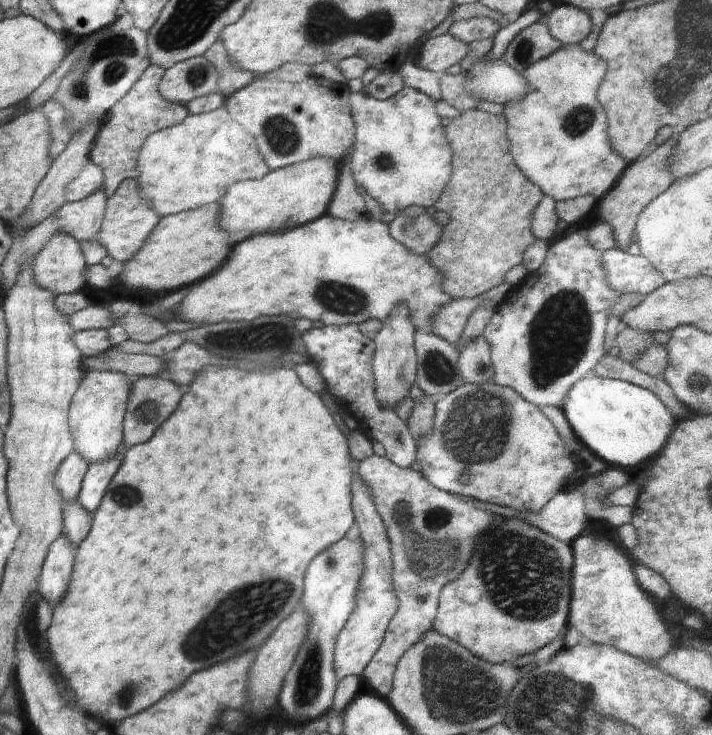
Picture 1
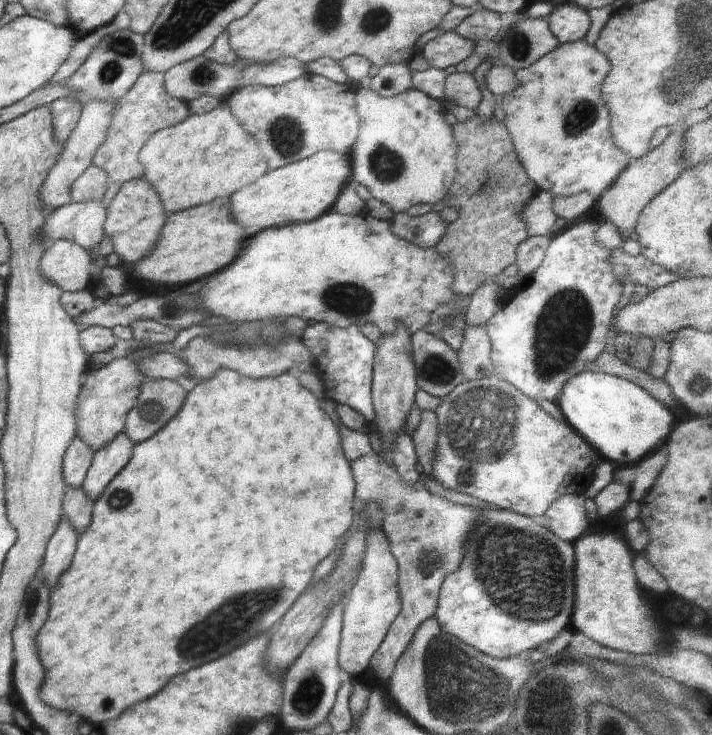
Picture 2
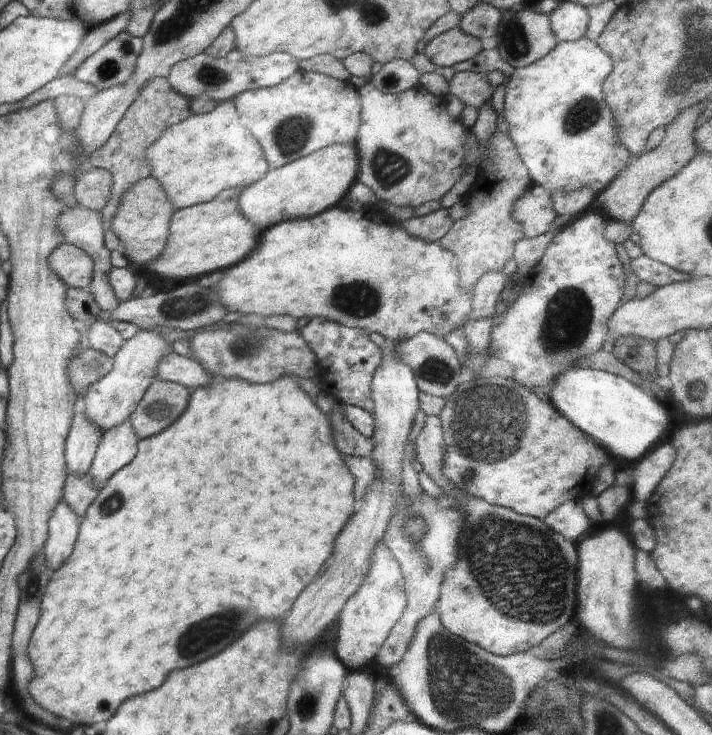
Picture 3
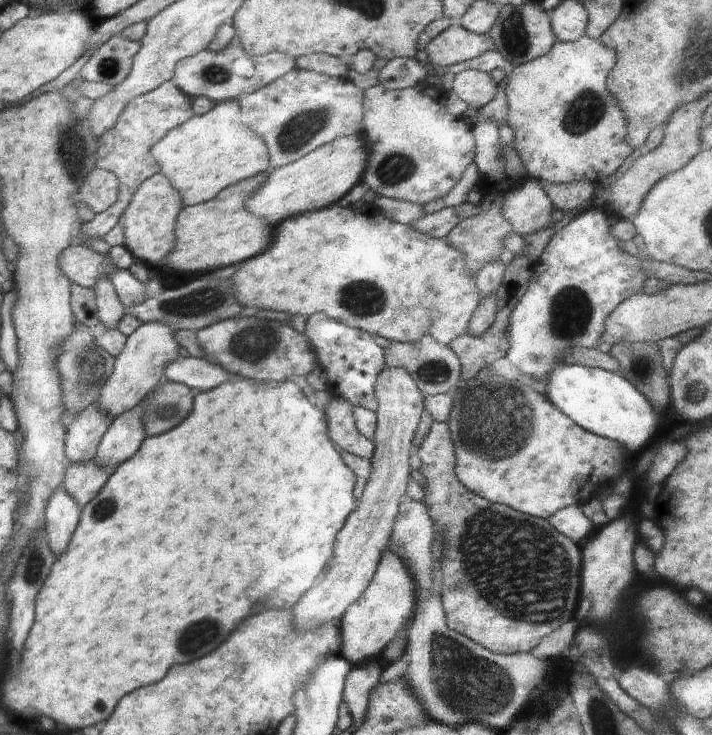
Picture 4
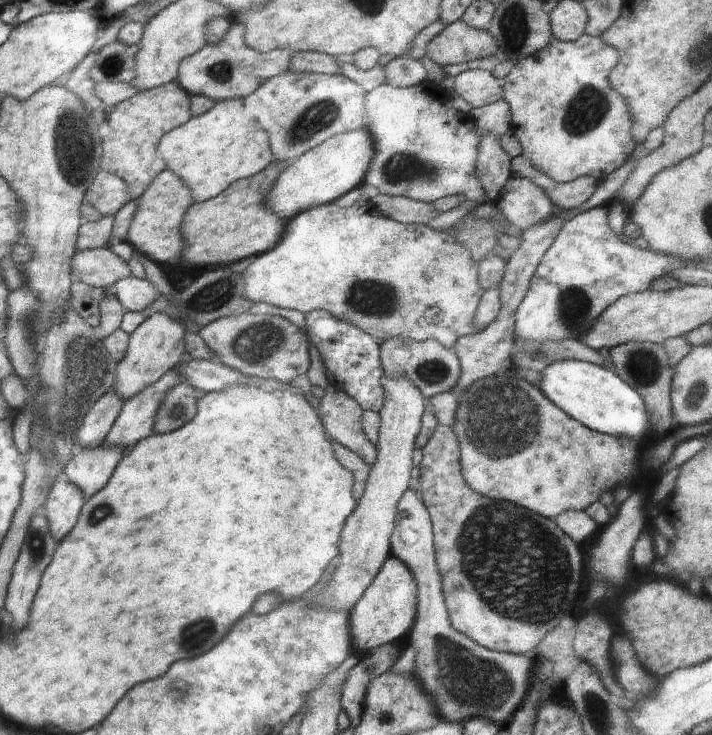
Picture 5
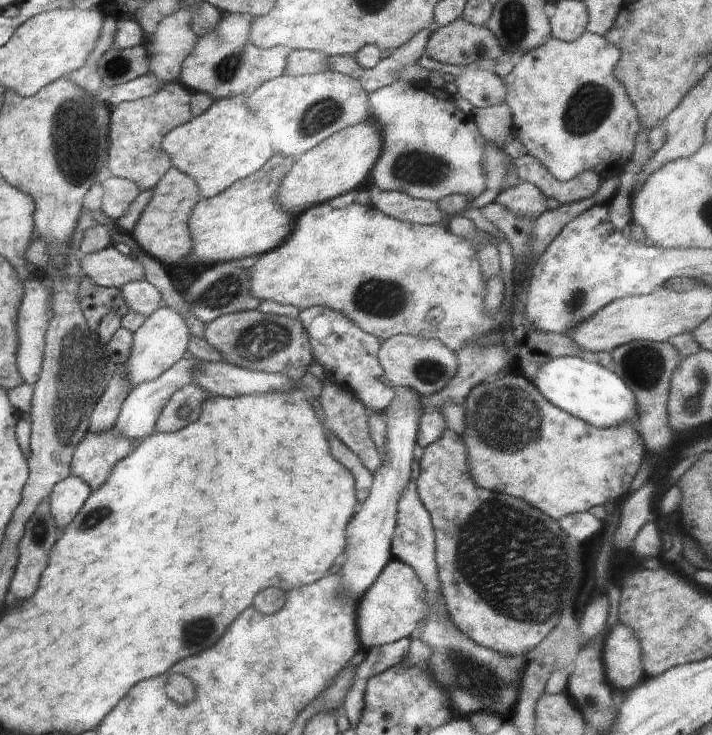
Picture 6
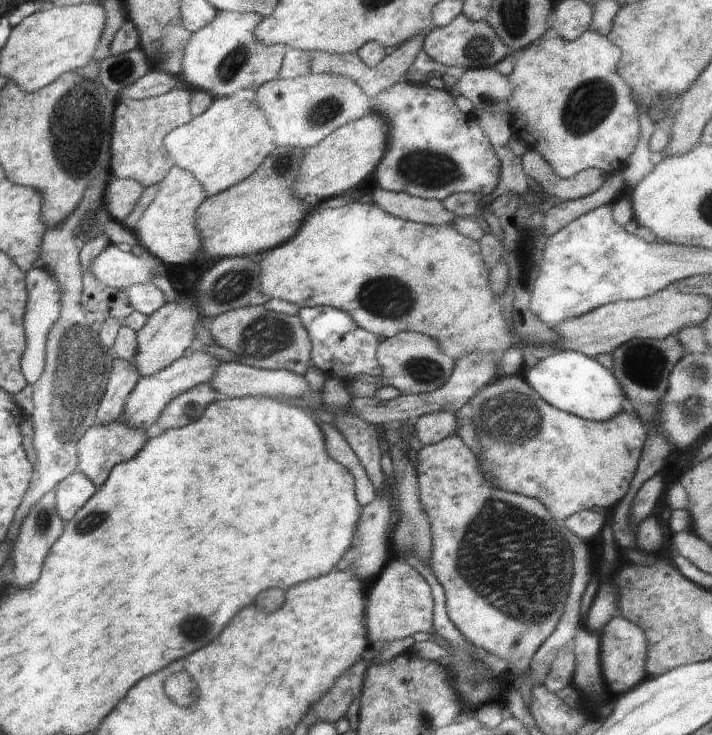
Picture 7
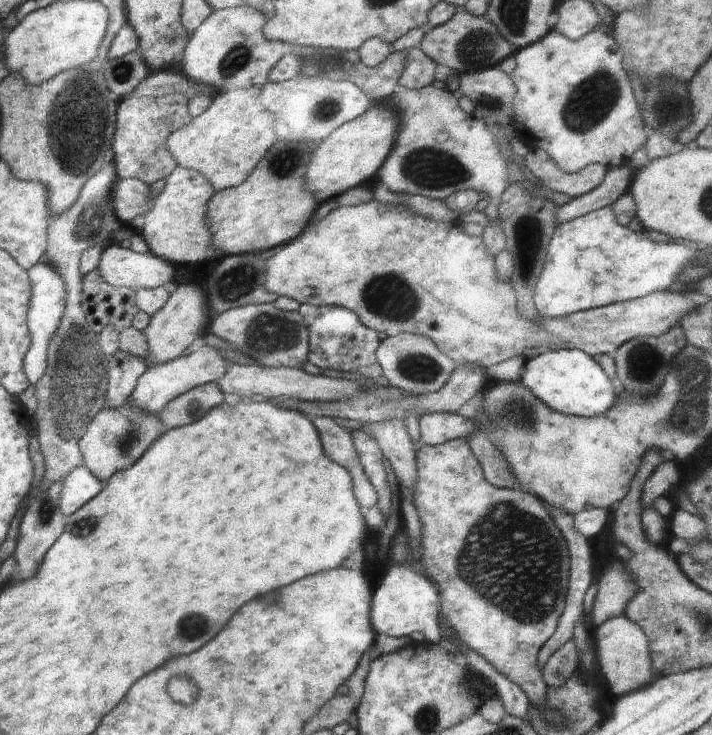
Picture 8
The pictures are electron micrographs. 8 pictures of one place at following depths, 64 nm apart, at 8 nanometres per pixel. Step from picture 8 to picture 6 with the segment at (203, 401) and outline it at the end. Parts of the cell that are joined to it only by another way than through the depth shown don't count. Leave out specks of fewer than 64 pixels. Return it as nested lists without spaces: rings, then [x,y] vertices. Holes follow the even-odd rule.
[[[198,384],[186,385],[178,389],[164,405],[155,430],[158,433],[171,433],[196,422],[200,416],[203,402],[212,396]]]

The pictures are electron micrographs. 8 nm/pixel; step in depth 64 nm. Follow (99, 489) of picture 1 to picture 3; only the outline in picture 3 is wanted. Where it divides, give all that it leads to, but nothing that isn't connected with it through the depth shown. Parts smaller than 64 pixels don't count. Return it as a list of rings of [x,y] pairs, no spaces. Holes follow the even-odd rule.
[[[131,418],[108,430],[98,443],[93,461],[87,470],[95,478],[99,488],[122,467],[125,467],[136,456],[138,435],[132,426]]]

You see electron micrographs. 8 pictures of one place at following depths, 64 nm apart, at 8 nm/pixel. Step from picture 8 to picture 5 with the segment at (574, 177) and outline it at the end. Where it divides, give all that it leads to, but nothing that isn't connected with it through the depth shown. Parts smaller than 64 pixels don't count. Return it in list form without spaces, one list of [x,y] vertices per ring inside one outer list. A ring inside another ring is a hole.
[[[524,156],[511,160],[513,177],[526,178],[534,182],[552,202],[553,206],[570,211],[586,202],[594,193],[598,183],[592,176],[584,176],[568,183],[558,183],[534,168]]]

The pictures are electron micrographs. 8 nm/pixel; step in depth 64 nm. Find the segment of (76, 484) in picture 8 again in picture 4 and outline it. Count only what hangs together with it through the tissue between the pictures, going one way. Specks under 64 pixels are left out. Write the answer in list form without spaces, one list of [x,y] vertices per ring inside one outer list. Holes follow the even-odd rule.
[[[60,484],[60,488],[50,498],[46,506],[46,514],[44,514],[46,539],[56,558],[67,550],[79,526],[81,516],[82,506],[79,501],[70,496]]]

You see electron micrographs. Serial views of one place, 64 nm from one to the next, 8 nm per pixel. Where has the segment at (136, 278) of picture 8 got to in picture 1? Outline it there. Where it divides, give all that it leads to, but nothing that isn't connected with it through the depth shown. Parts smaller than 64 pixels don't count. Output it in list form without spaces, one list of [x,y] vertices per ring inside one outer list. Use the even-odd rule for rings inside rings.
[[[56,233],[33,258],[35,283],[56,295],[72,294],[86,284],[87,265],[80,243],[68,233]]]

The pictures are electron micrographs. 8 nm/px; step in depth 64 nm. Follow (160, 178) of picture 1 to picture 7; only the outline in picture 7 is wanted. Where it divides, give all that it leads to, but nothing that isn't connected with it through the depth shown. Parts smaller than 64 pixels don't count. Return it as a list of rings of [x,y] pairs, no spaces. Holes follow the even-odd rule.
[[[242,89],[232,96],[214,98],[202,116],[166,136],[169,156],[184,170],[190,170],[202,183],[208,196],[218,194],[245,178],[275,149],[273,128],[265,112],[257,105],[255,91]]]

